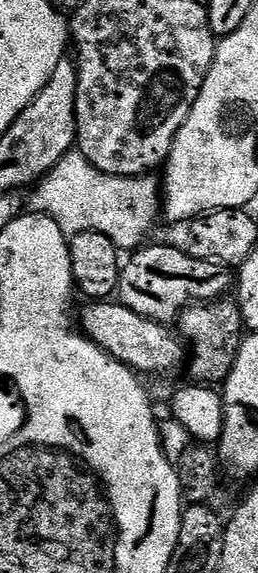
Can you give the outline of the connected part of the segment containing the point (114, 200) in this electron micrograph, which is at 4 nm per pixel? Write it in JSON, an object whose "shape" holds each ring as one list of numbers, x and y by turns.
{"shape":[[72,150,57,163,57,166,46,177,39,181,33,189,34,194,28,198,31,213,52,218,68,238,80,233,98,232,112,238,112,242,120,250,137,249,154,226,162,210,162,194,160,184,152,176,116,176,98,171,92,163,84,158,82,152]]}

